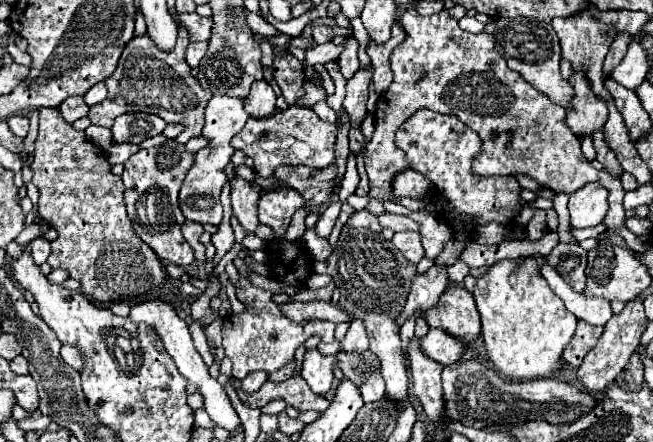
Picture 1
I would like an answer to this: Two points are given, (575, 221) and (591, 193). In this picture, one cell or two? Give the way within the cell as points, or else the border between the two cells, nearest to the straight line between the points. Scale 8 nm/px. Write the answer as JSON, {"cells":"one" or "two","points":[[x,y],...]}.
{"cells":"one","points":[[587,208]]}

